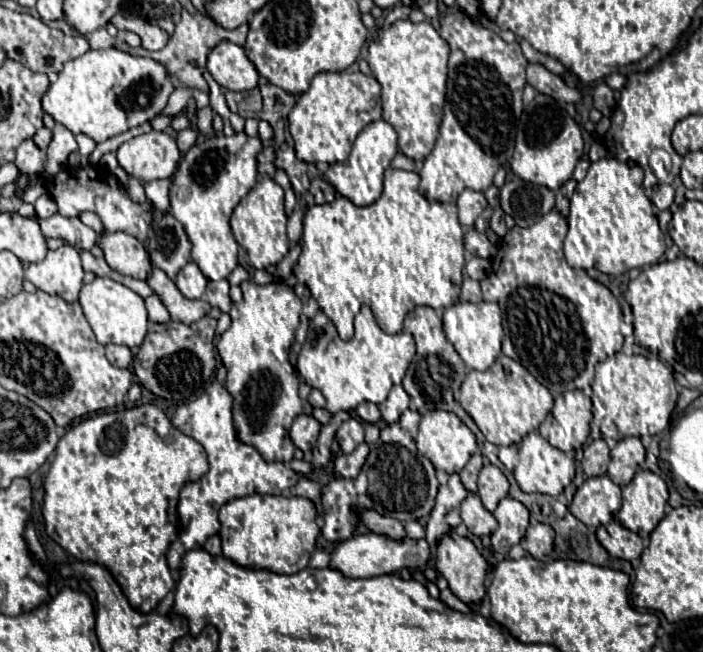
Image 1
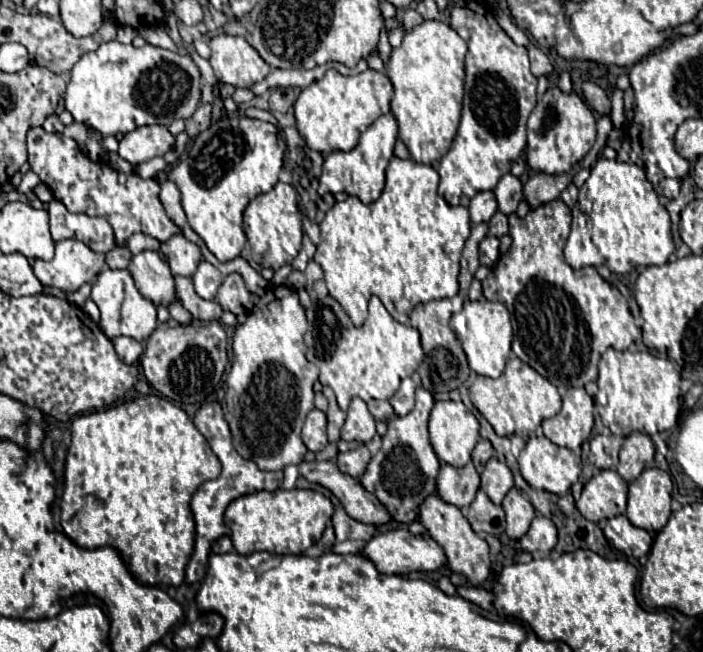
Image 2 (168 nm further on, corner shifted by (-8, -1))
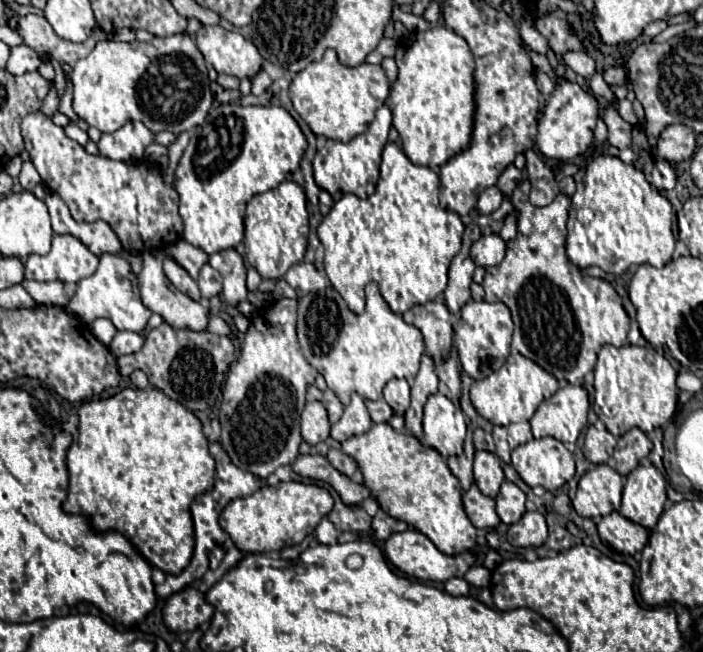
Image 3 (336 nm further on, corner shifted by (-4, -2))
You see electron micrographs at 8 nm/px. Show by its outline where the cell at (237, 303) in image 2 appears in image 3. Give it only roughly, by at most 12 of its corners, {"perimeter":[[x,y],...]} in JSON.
{"perimeter":[[223,250],[209,264],[223,276],[227,306],[247,300],[247,268],[235,250]]}

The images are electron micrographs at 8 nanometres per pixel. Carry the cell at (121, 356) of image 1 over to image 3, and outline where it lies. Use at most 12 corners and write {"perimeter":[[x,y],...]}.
{"perimeter":[[117,332],[109,350],[115,356],[135,354],[143,336]]}

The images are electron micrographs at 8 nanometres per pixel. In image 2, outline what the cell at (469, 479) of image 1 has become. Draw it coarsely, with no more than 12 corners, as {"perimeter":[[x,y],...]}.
{"perimeter":[[479,439],[473,449],[473,463],[477,471],[495,455],[487,439]]}

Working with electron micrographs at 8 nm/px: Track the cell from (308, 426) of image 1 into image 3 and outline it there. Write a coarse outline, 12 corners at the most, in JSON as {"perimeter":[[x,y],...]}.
{"perimeter":[[307,402],[301,436],[309,446],[329,438],[321,402]]}

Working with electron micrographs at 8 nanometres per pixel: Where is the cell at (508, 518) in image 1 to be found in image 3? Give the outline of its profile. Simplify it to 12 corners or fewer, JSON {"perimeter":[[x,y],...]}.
{"perimeter":[[513,482],[501,486],[495,502],[507,526],[525,514],[525,494]]}

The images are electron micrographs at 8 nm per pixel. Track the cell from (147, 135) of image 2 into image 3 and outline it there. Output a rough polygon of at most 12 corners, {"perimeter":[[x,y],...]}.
{"perimeter":[[143,122],[103,134],[97,146],[111,160],[139,160],[155,134]]}

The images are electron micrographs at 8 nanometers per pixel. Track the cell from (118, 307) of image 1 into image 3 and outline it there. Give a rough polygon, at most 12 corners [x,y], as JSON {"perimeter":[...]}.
{"perimeter":[[103,254],[77,284],[67,312],[83,322],[109,318],[143,332],[143,306],[129,262]]}

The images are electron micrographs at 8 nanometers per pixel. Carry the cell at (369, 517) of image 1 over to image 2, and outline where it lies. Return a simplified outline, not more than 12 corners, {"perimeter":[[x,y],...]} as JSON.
{"perimeter":[[303,461],[299,473],[327,487],[353,519],[391,521],[381,501],[333,461]]}

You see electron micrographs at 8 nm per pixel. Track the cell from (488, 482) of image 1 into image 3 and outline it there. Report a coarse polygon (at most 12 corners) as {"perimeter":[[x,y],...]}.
{"perimeter":[[475,452],[473,476],[479,490],[495,498],[505,482],[501,460]]}

